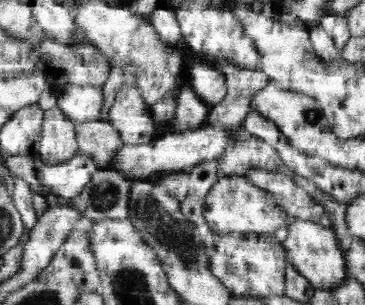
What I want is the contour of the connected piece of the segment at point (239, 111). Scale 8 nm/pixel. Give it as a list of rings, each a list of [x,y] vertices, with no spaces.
[[[180,44],[179,47],[185,56],[186,66],[193,64],[196,61],[201,61],[209,65],[212,69],[215,69],[218,73],[225,76],[225,83],[228,89],[228,96],[226,99],[216,105],[216,107],[211,107],[207,111],[207,116],[205,117],[205,126],[211,126],[212,128],[220,128],[226,131],[230,129],[239,129],[244,127],[246,117],[249,115],[249,105],[250,98],[254,96],[254,93],[258,93],[260,89],[264,89],[269,83],[269,77],[261,70],[244,70],[240,69],[238,65],[234,64],[230,58],[224,58],[222,56],[214,56],[208,53],[202,52],[192,52],[184,45]]]

